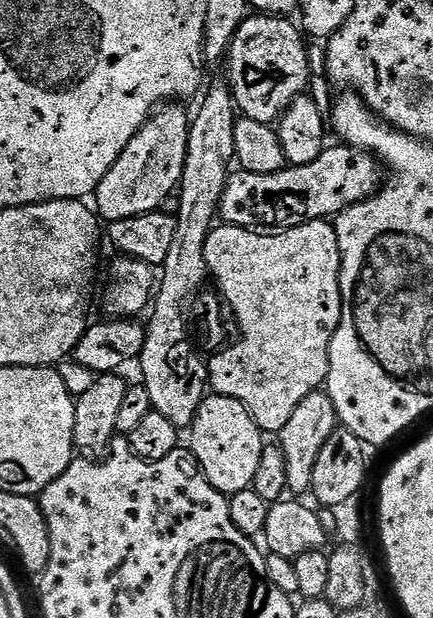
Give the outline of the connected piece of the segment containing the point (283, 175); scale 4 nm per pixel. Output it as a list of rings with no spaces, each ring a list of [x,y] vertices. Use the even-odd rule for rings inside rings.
[[[338,144],[339,146],[328,145],[317,156],[317,160],[313,160],[309,164],[301,164],[300,166],[288,165],[286,168],[277,172],[269,172],[268,174],[258,174],[257,172],[249,172],[248,170],[236,169],[234,173],[228,177],[227,187],[219,201],[218,217],[222,219],[228,226],[240,226],[246,230],[258,231],[260,228],[270,228],[275,232],[292,230],[294,226],[304,226],[306,222],[317,222],[320,220],[334,219],[336,214],[339,214],[346,206],[352,206],[358,202],[364,202],[366,198],[371,198],[374,194],[378,194],[385,185],[385,167],[378,157],[370,150],[361,150],[358,146],[348,146],[346,144]]]

